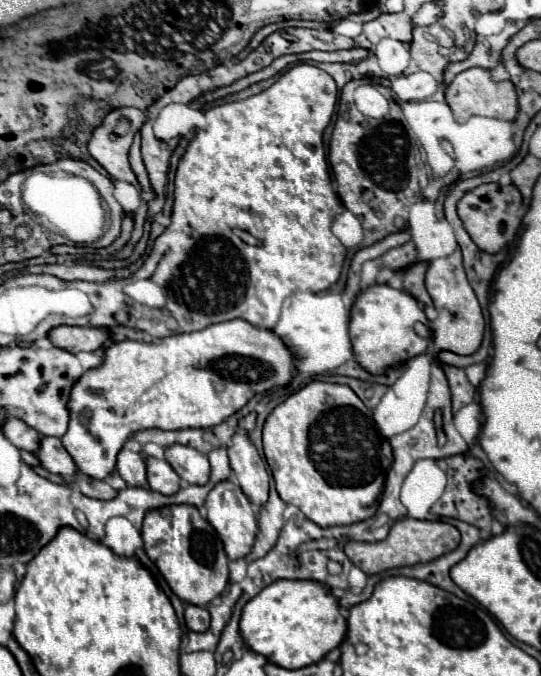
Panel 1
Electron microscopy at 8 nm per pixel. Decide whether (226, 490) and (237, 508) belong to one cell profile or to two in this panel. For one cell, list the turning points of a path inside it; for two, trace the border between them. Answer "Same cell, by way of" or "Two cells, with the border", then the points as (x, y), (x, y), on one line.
Same cell, by way of (232, 501)

